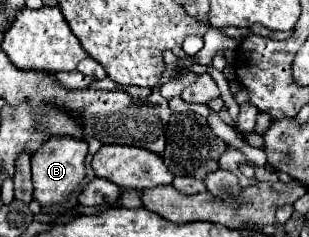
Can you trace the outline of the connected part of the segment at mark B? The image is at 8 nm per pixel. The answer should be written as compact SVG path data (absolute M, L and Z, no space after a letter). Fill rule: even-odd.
M53 137L49 139L33 157L33 199L39 201L43 207L65 203L85 179L85 157L87 157L87 143L77 141L71 137Z

